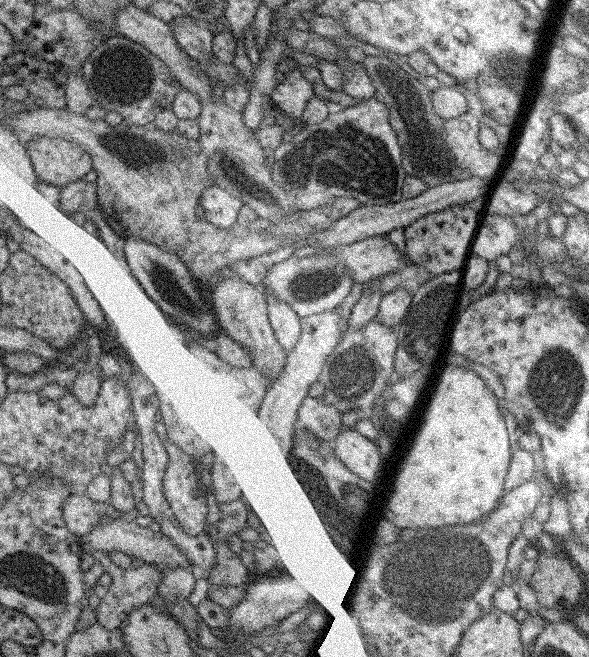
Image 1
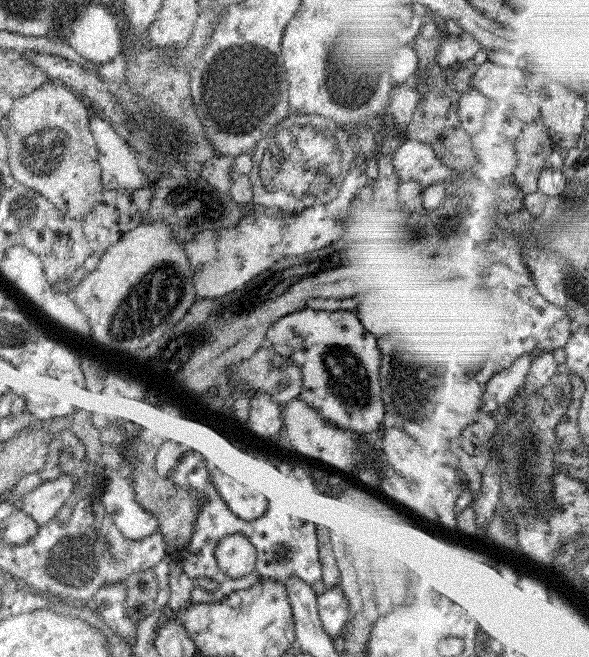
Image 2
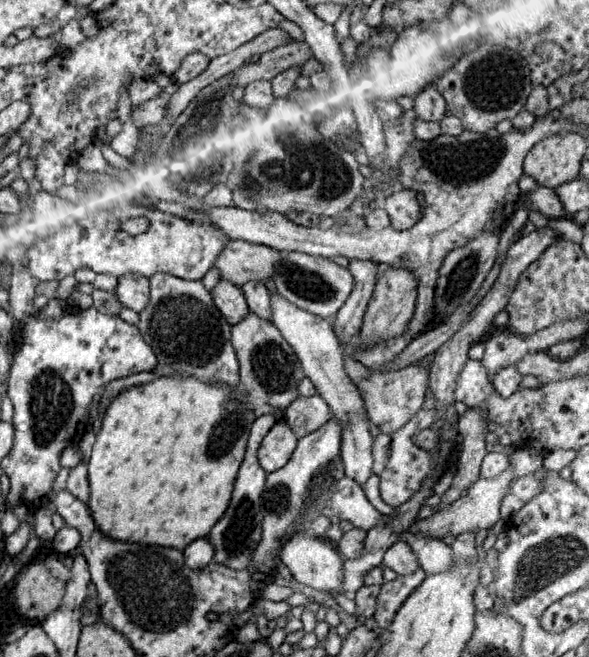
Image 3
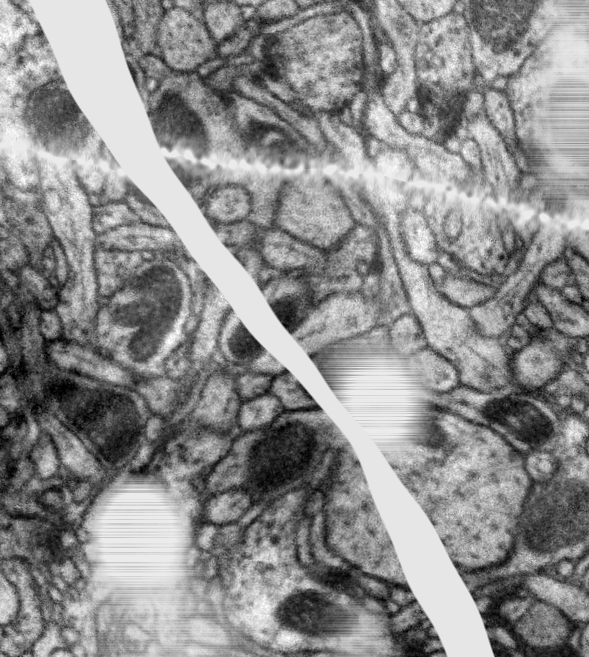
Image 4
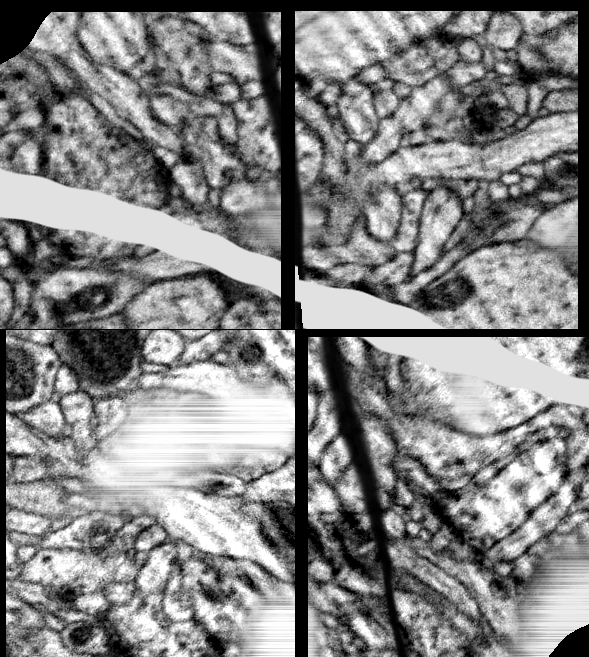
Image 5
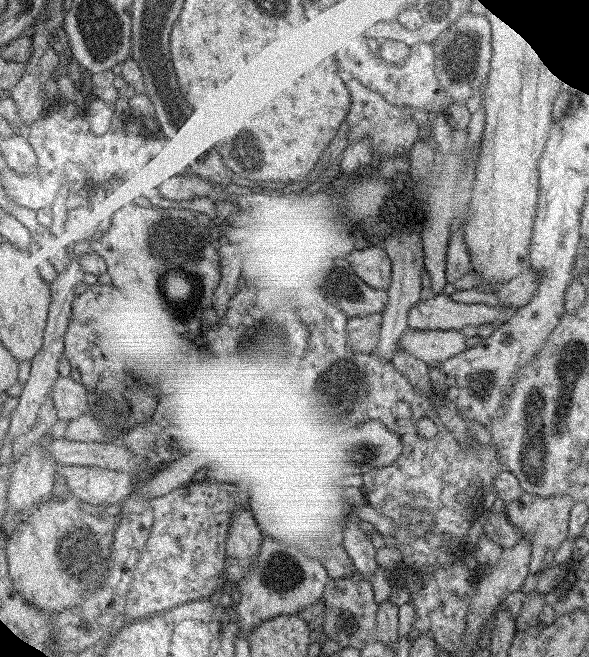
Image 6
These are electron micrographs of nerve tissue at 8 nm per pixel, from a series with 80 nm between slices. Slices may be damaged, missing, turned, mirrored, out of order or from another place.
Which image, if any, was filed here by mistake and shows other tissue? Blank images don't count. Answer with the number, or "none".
2

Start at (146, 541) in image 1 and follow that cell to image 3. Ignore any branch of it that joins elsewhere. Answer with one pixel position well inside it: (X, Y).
(481, 509)

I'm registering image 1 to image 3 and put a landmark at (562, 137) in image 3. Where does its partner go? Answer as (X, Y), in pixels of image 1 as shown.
(53, 137)

